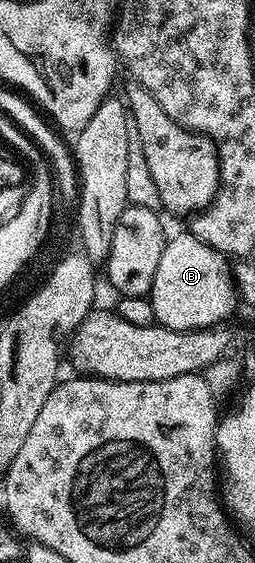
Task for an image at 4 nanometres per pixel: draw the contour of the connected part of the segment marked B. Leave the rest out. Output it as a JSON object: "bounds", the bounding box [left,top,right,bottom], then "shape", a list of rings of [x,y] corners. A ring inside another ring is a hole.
{"bounds":[150,233,238,331],"shape":[[[191,233],[176,235],[173,239],[171,236],[165,242],[150,298],[156,323],[175,331],[197,331],[223,324],[238,304],[229,260]]]}

